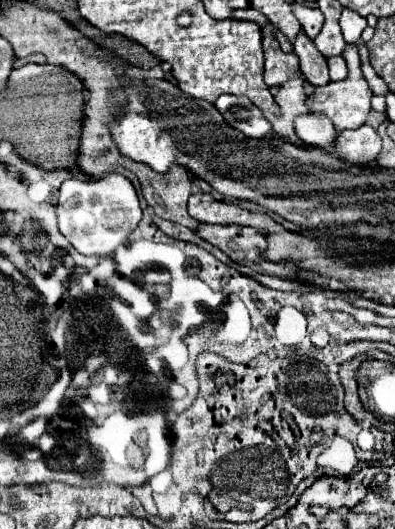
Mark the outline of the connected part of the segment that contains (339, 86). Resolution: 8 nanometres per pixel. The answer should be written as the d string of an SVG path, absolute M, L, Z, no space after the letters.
M347 43L345 51L343 51L343 59L349 61L349 77L345 81L331 81L327 85L315 87L313 95L309 95L307 101L305 101L305 105L311 113L319 113L319 115L329 117L337 133L343 133L345 129L357 129L365 123L365 119L369 115L369 109L371 109L371 95L373 95L365 77L363 77L363 73L361 73L357 45Z

